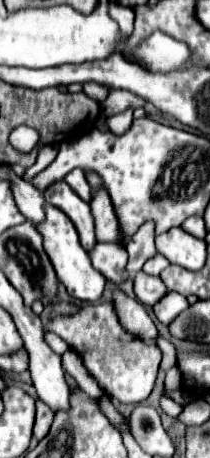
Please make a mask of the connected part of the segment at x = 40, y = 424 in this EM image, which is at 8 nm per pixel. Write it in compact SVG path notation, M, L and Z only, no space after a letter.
M37 401L37 419L35 419L35 429L33 429L33 435L37 439L43 439L49 433L53 417L55 417L55 411L49 409L49 405L45 405L43 401Z

